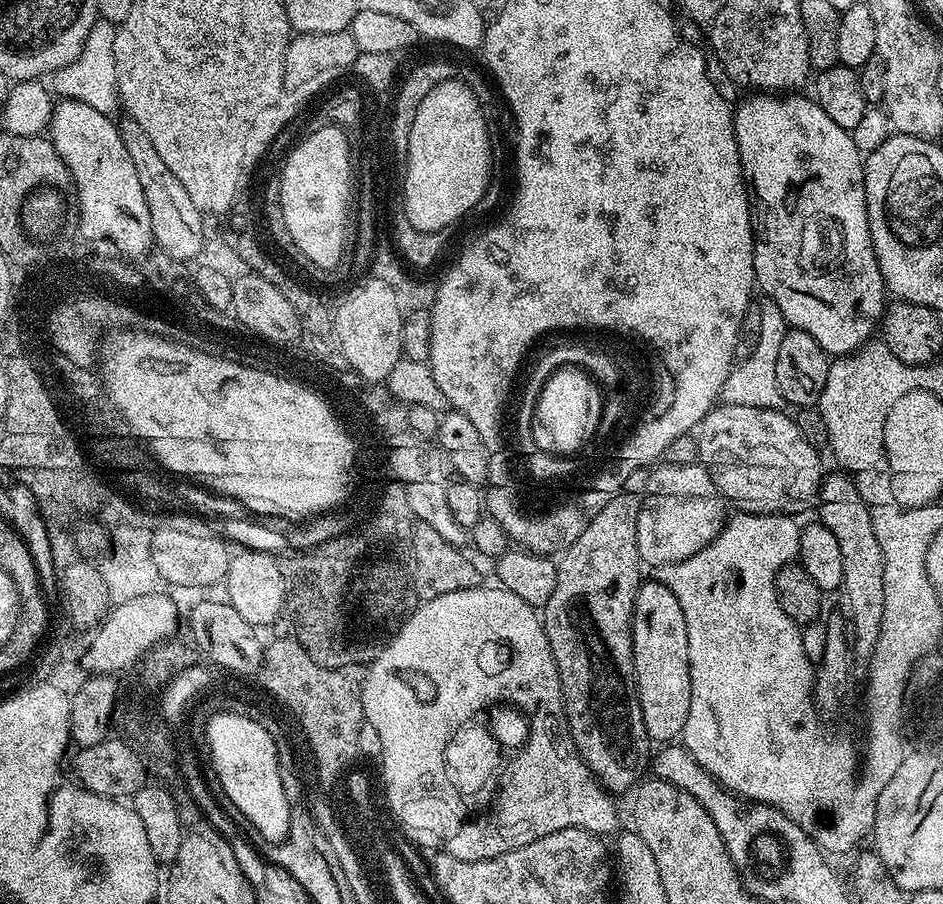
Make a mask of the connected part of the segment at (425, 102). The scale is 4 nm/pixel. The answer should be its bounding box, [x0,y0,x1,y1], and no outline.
[404,79,490,231]

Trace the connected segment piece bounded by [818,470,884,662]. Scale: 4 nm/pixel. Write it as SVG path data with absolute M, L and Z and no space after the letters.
M843 471L825 475L820 486L818 505L820 504L819 523L826 525L830 534L838 538L838 546L844 559L844 582L842 593L848 603L847 619L850 621L850 647L857 661L872 659L874 646L878 646L878 634L882 622L882 589L884 586L884 559L882 546L878 546L878 534L874 534L874 522L870 522L870 510L858 494L858 486L851 476Z

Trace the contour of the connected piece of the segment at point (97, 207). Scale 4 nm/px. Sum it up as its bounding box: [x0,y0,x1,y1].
[50,100,150,256]

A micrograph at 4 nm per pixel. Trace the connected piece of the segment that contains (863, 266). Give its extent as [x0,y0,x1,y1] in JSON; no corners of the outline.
[732,94,886,358]

